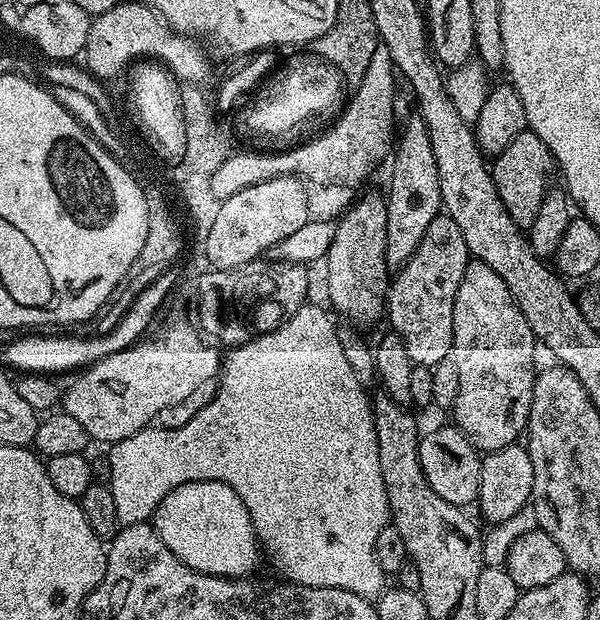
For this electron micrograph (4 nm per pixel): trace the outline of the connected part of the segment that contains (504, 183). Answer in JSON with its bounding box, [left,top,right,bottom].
[491,128,555,232]

